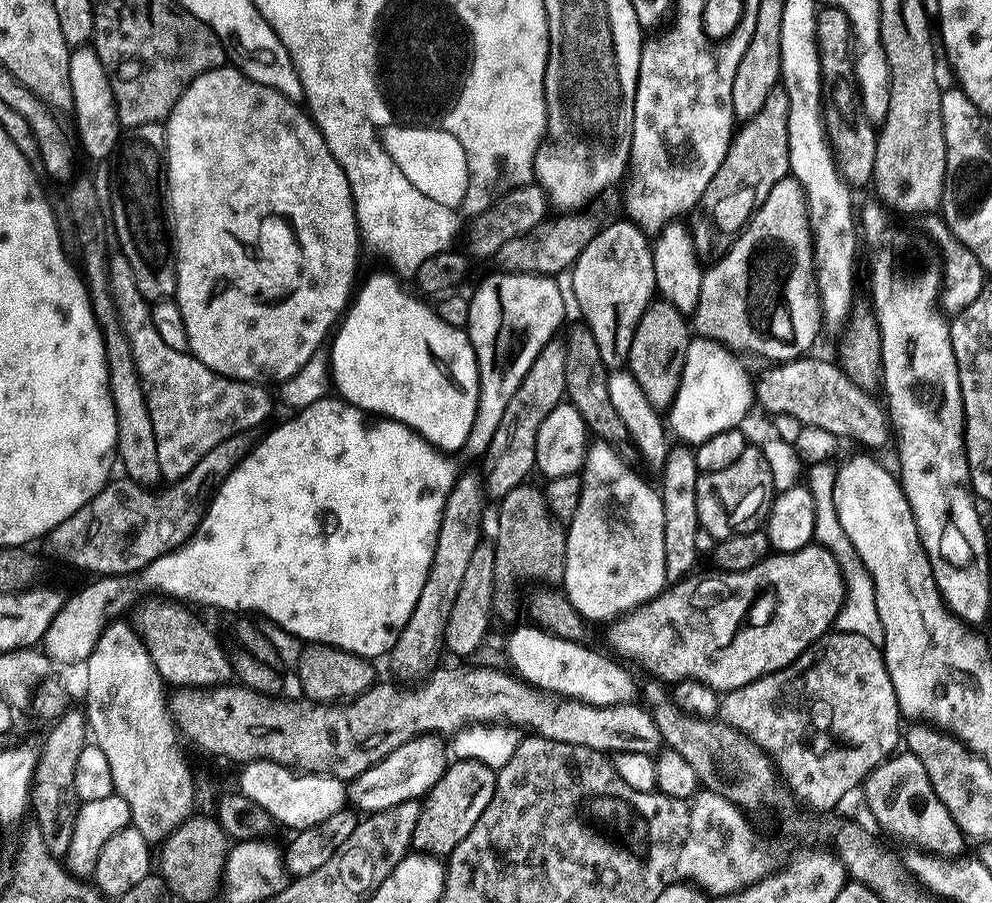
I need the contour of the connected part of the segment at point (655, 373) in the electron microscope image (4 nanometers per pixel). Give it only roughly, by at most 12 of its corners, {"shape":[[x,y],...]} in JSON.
{"shape":[[653,299],[626,365],[650,406],[671,408],[682,382],[689,317]]}

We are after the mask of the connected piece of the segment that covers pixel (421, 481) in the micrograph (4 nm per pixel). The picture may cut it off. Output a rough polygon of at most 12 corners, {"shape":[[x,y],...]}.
{"shape":[[296,444],[215,490],[146,591],[391,653],[458,475]]}

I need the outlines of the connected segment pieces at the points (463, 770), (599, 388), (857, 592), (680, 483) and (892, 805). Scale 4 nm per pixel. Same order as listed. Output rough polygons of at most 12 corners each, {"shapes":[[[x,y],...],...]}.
{"shapes":[[[453,759],[423,801],[411,851],[451,856],[490,806],[496,772]],[[588,327],[566,338],[567,399],[596,440],[639,461]],[[833,502],[815,520],[845,580],[837,629],[883,647],[876,588]],[[673,447],[662,486],[664,577],[698,559],[695,455]],[[911,754],[862,785],[872,816],[934,856],[956,858],[964,831]]]}

